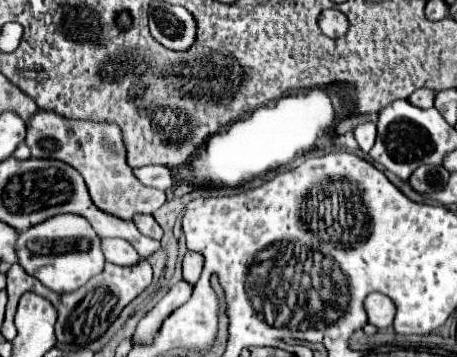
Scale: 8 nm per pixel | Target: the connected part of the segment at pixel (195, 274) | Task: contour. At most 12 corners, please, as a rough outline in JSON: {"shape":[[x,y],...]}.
{"shape":[[186,252],[182,278],[194,286],[200,278],[200,254]]}

